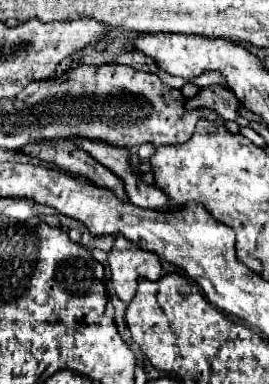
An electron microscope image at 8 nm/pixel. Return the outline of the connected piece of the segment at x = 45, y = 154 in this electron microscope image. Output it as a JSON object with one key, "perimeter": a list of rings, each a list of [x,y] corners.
{"perimeter":[[[56,140],[56,142],[48,142],[48,144],[28,144],[22,148],[22,152],[32,158],[38,158],[38,160],[52,160],[52,162],[56,162],[56,166],[70,172],[72,176],[86,178],[86,180],[94,182],[94,186],[114,190],[116,198],[128,200],[122,178],[116,176],[114,172],[110,172],[100,162],[96,162],[88,152],[76,148],[70,140]]]}

